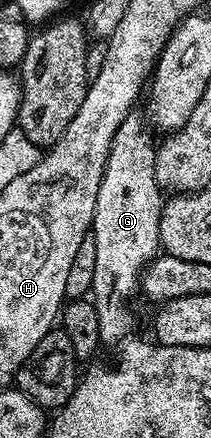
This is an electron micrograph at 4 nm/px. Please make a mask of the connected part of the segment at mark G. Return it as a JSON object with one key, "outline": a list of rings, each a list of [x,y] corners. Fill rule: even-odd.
{"outline":[[[128,115],[118,133],[114,133],[102,185],[98,185],[98,201],[94,201],[90,238],[94,241],[97,261],[94,261],[90,299],[96,304],[98,333],[104,345],[123,344],[133,334],[136,319],[132,316],[132,298],[140,291],[144,268],[161,250],[160,218],[166,199],[154,173],[157,144],[152,143],[154,131],[149,120],[139,119],[138,115]]]}

